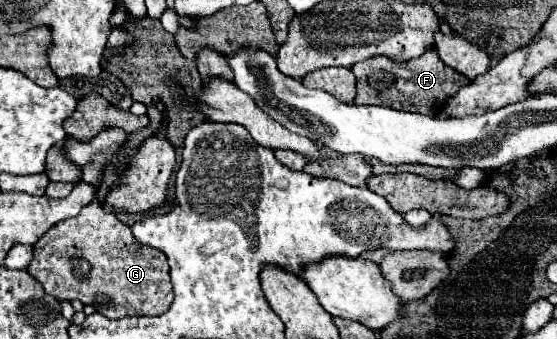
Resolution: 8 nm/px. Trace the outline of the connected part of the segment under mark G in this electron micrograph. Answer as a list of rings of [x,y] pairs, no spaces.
[[[96,196],[86,208],[82,208],[78,216],[58,222],[42,236],[42,240],[36,242],[34,260],[30,262],[28,272],[44,286],[46,294],[68,302],[80,300],[82,304],[92,305],[95,311],[113,320],[139,314],[164,314],[174,300],[166,256],[156,248],[138,244],[130,226],[120,222],[112,212],[106,212]]]

